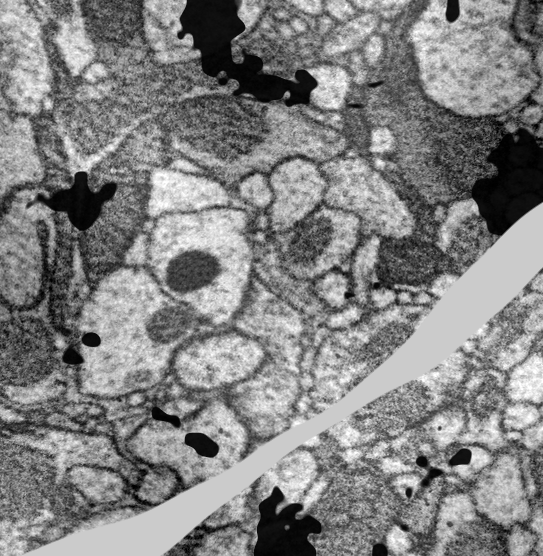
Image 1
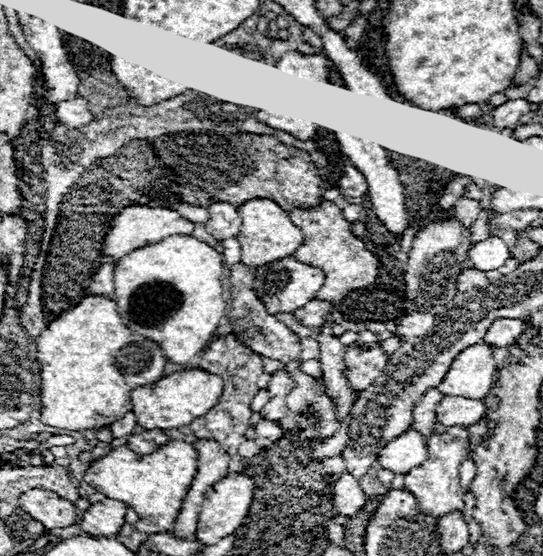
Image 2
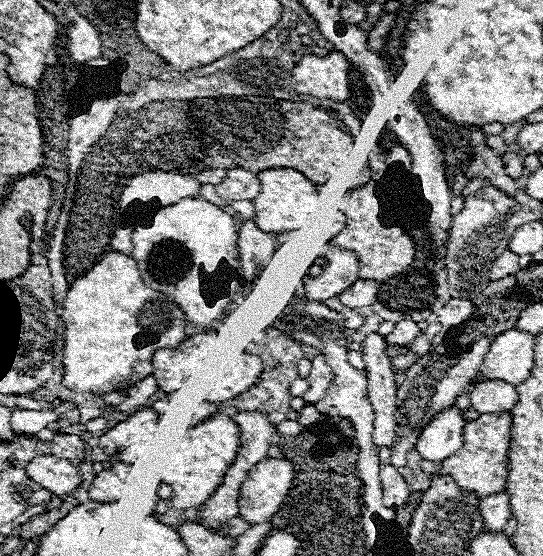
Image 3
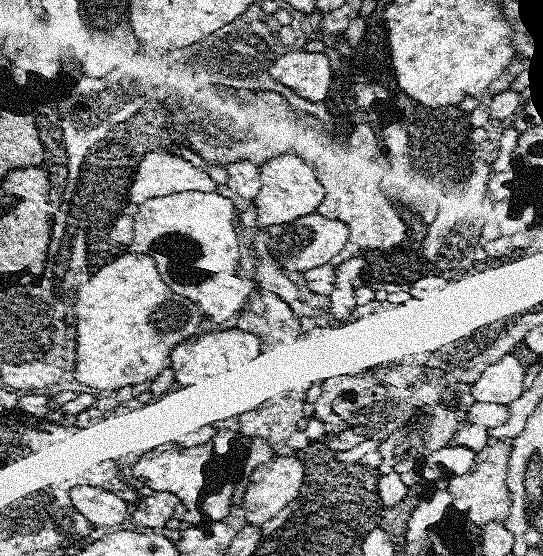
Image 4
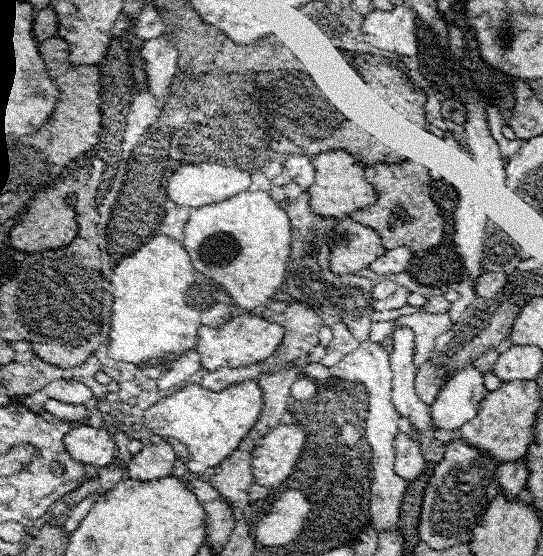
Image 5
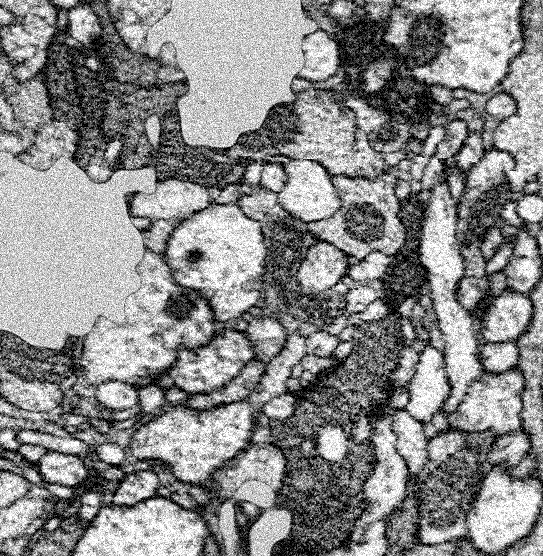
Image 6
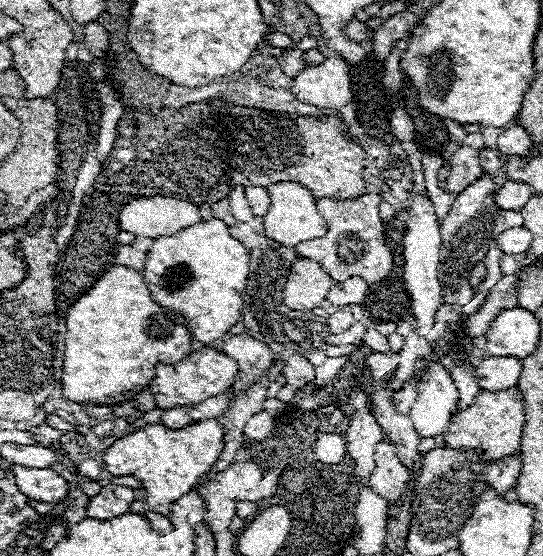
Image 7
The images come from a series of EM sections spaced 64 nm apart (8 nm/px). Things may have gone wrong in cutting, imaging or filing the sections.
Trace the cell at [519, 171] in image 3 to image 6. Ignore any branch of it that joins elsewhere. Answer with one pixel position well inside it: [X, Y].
[476, 123]

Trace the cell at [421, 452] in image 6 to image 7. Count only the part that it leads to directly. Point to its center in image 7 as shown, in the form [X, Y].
[406, 440]

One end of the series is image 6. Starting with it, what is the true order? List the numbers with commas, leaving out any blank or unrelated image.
6, 7, 5, 3, 2, 4, 1

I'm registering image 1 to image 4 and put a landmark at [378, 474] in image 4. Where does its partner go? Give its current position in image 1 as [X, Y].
[395, 470]

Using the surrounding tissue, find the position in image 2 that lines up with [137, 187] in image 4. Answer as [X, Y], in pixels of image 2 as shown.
[114, 234]

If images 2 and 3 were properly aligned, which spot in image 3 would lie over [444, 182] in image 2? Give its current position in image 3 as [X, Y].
[486, 161]

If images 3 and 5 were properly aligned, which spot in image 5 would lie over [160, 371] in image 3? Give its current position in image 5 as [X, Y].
[202, 348]

